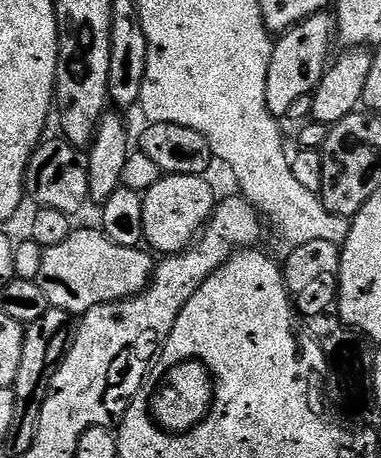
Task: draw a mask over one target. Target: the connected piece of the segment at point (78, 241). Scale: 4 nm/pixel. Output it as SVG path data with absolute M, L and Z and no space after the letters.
M77 228L67 242L53 252L56 253L53 257L52 254L45 256L42 284L52 308L83 315L99 305L137 297L152 284L154 260L151 252L143 253L132 243L121 243L96 229Z

